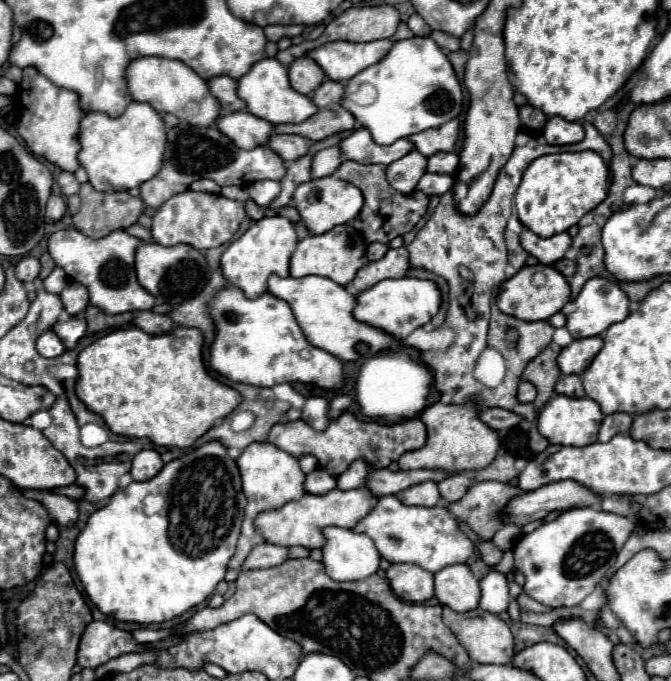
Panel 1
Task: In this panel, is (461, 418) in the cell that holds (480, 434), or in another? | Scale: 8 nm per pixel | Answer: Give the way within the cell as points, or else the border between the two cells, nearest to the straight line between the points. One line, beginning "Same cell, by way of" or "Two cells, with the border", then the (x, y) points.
Same cell, by way of (473, 433)

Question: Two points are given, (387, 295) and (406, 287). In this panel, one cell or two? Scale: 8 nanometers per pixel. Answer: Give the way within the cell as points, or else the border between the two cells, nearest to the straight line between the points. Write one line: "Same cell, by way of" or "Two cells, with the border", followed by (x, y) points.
Same cell, by way of (396, 292)

